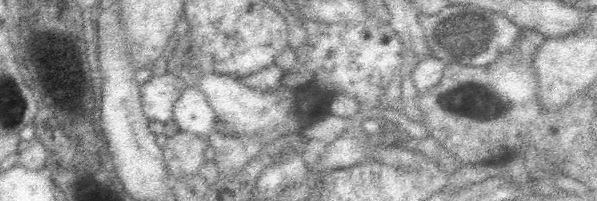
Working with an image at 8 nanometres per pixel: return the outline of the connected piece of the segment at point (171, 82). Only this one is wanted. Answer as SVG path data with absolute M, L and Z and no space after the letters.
M163 74L143 84L143 110L151 122L169 122L173 104L187 84L175 74Z

